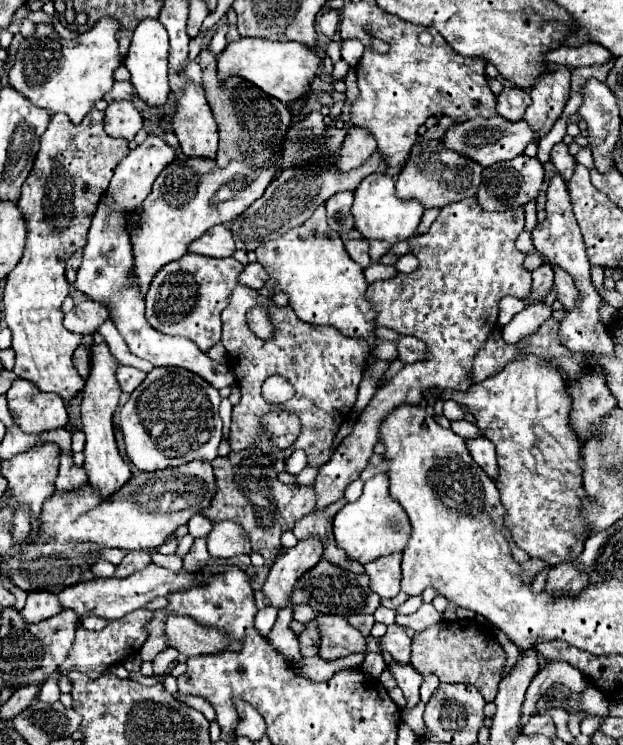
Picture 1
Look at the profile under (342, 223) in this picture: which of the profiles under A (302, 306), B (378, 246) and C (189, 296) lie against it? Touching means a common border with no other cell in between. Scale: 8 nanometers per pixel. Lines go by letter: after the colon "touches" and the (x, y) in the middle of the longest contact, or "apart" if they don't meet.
A: touches (328, 223)
B: apart
C: apart

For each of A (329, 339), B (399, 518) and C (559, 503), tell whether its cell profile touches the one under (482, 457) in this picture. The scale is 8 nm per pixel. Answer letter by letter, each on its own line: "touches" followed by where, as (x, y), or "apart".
A: apart
B: apart
C: touches (495, 452)

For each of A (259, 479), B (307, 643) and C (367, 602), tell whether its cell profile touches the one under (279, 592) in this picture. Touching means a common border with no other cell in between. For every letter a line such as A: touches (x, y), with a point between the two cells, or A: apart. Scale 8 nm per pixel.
A: touches (276, 557)
B: apart
C: touches (300, 577)

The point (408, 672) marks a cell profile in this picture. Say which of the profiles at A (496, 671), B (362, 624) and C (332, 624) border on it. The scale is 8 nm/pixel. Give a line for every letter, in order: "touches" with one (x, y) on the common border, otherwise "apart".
A: touches (415, 669)
B: apart
C: apart

